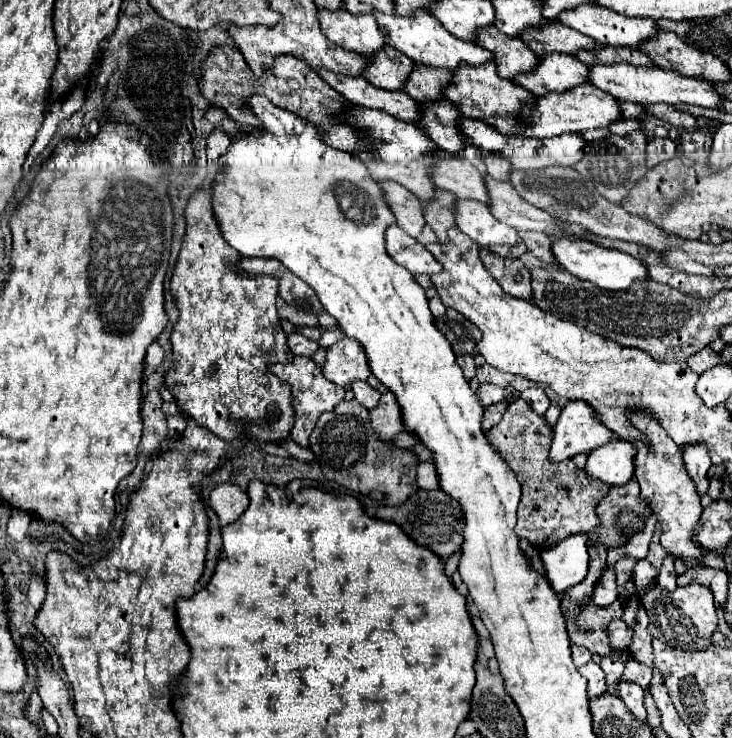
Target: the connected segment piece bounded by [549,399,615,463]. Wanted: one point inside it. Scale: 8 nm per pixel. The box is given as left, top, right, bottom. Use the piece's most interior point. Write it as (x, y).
(578, 429)

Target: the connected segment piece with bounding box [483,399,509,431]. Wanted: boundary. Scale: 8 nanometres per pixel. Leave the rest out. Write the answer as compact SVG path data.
M503 399L503 401L495 403L495 405L485 407L485 413L483 413L483 431L489 431L491 427L495 427L495 425L501 421L507 405L509 405L509 403Z

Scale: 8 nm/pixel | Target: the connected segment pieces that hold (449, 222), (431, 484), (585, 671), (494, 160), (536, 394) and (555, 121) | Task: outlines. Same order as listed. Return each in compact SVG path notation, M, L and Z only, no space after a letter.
M437 189L437 197L425 205L425 221L435 231L441 243L447 243L447 231L455 227L455 215L451 211L451 205L455 203L455 195Z
M433 461L419 463L417 467L417 483L421 489L439 489L439 473L435 471Z
M587 663L583 665L581 669L581 675L589 681L589 687L587 687L587 695L589 699L595 699L595 697L601 697L605 691L607 691L607 679L605 679L605 673L603 669L597 665L597 663Z
M487 155L487 157L485 157L485 165L487 165L487 173L489 173L493 179L509 181L513 169L511 169L511 163L507 163L507 159L503 159L501 155Z
M541 387L527 389L527 391L523 391L521 397L523 397L523 399L529 403L529 407L531 407L535 413L539 413L539 415L543 415L543 413L549 409L549 405L551 405L549 397L545 395L545 391L543 391Z
M587 83L583 87L575 87L565 93L547 93L545 97L539 97L535 109L529 107L523 109L521 119L525 123L523 129L525 137L543 139L543 137L557 137L563 133L583 133L589 129L609 127L611 123L623 119L623 111L619 101L613 95L607 95L605 91L599 91Z

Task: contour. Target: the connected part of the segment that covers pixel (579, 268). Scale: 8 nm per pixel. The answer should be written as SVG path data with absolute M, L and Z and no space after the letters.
M555 239L553 241L553 255L561 263L563 269L567 269L571 275L583 281L591 281L597 287L603 287L605 291L629 291L635 281L647 281L649 269L633 255L627 255L617 249L605 249L591 241L571 241L571 239Z

